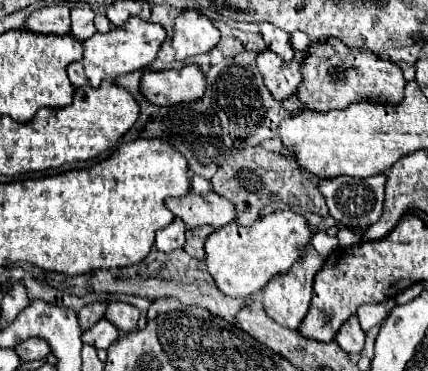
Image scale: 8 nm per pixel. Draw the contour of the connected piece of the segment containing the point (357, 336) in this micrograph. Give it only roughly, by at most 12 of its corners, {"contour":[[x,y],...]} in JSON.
{"contour":[[356,317],[340,327],[336,343],[348,355],[364,347]]}

